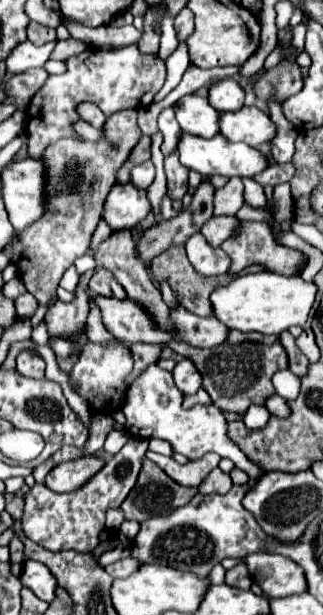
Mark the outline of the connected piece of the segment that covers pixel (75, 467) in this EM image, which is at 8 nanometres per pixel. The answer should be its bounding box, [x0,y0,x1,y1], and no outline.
[45,455,105,493]

